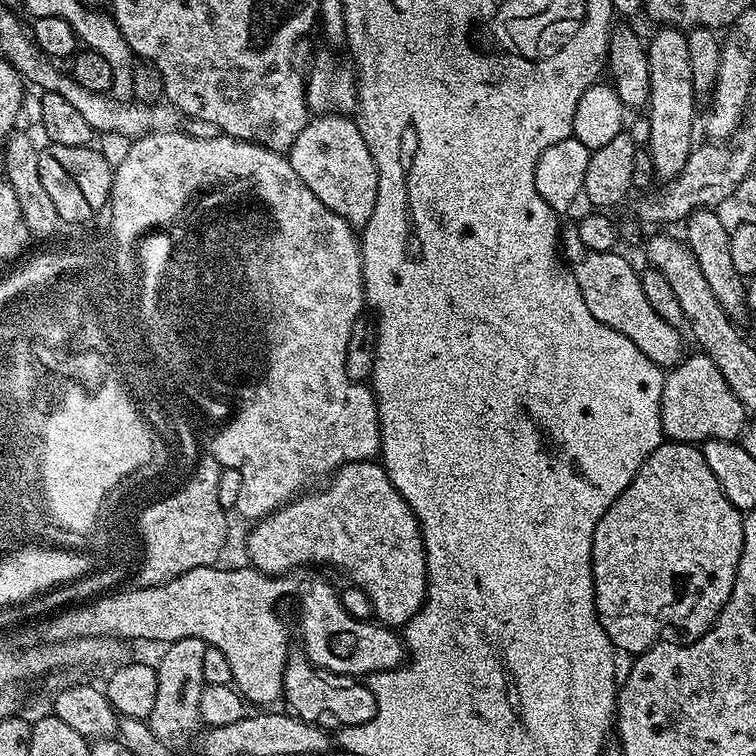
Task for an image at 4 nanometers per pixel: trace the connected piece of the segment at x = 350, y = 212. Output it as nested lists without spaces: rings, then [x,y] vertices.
[[[313,115],[286,155],[294,174],[310,186],[314,198],[318,198],[322,206],[341,216],[357,230],[363,230],[368,225],[370,214],[374,214],[374,202],[378,202],[378,170],[366,146],[366,138],[362,138],[360,128],[351,115]]]

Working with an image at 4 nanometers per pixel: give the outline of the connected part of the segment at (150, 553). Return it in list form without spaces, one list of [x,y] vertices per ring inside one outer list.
[[[211,454],[199,457],[196,477],[179,496],[167,503],[156,505],[144,517],[146,552],[139,561],[140,573],[135,583],[142,588],[158,586],[186,574],[190,570],[211,568],[217,563],[222,544],[230,537],[229,513],[218,502],[218,474],[221,467]]]

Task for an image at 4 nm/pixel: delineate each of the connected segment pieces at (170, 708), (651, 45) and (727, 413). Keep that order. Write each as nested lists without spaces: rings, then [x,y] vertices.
[[[182,638],[167,645],[160,656],[160,664],[155,665],[158,678],[158,694],[154,697],[154,710],[147,721],[154,734],[164,744],[176,750],[182,749],[184,736],[195,737],[201,727],[200,699],[204,689],[202,661],[206,659],[208,644],[202,638]]]
[[[662,26],[647,43],[650,62],[650,92],[646,105],[646,119],[650,126],[650,136],[646,145],[653,160],[653,170],[661,181],[673,180],[686,166],[688,156],[697,139],[698,116],[696,120],[696,100],[694,78],[691,73],[690,52],[687,35],[671,26]]]
[[[703,354],[681,359],[665,375],[662,386],[660,417],[665,437],[672,442],[703,442],[705,440],[735,441],[744,431],[746,413],[742,402],[726,386],[722,370]]]

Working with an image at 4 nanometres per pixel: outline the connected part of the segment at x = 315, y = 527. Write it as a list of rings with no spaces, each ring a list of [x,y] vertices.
[[[359,460],[344,464],[324,483],[305,491],[279,512],[264,517],[253,527],[256,529],[252,533],[247,533],[249,565],[268,576],[282,576],[307,569],[304,568],[307,564],[333,564],[350,583],[364,588],[372,603],[371,615],[379,623],[393,630],[403,629],[428,597],[424,535],[420,532],[416,515],[410,510],[406,498],[394,490],[384,465],[379,462]]]

